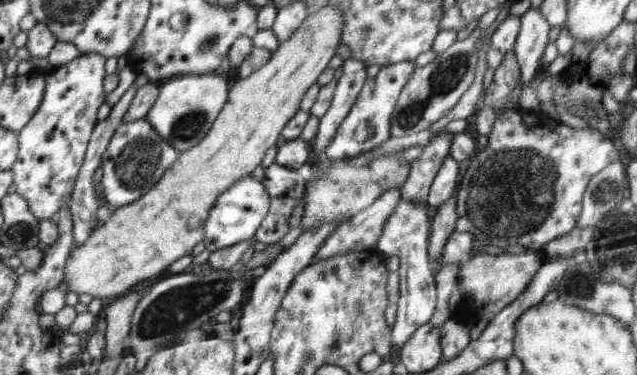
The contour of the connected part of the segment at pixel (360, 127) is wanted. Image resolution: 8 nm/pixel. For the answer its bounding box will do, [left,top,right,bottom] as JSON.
[324,60,415,161]

